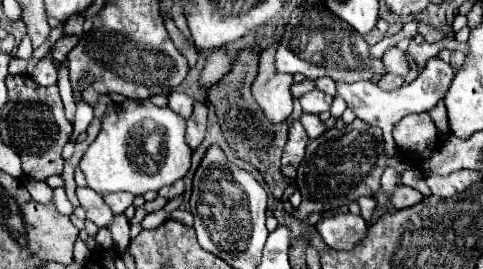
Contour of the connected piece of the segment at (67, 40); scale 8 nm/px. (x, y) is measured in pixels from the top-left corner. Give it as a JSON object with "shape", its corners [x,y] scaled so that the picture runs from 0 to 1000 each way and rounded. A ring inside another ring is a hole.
{"shape":[[[137,130],[137,138],[124,138],[116,160],[112,160],[112,190],[108,190],[108,204],[112,204],[112,219],[116,227],[137,227],[137,204],[153,182],[153,167],[161,160],[161,138],[157,130]]]}

